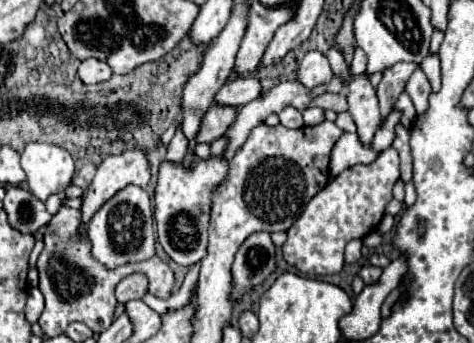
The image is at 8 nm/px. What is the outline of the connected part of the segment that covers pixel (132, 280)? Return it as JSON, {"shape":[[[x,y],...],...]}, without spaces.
{"shape":[[[141,273],[131,274],[117,285],[115,297],[119,303],[127,303],[133,299],[142,299],[148,291],[148,280]]]}

